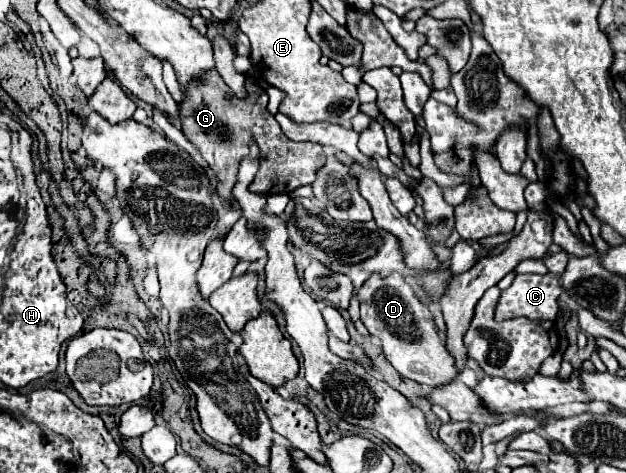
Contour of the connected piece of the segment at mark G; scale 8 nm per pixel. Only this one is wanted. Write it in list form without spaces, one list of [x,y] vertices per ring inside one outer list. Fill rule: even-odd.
[[[211,71],[211,73],[205,73],[205,77],[201,81],[193,83],[189,87],[189,93],[185,93],[183,103],[179,105],[181,131],[189,137],[189,141],[193,141],[193,145],[201,151],[203,159],[215,171],[215,175],[217,175],[217,193],[221,195],[221,199],[233,199],[231,187],[233,187],[233,183],[236,181],[239,163],[246,157],[248,145],[252,140],[257,141],[257,145],[259,145],[259,161],[261,161],[259,173],[257,173],[255,181],[251,183],[251,189],[255,193],[263,193],[263,195],[291,193],[293,189],[297,189],[301,185],[311,185],[315,181],[315,171],[325,163],[325,151],[323,151],[323,147],[317,145],[317,143],[297,143],[297,141],[291,141],[291,139],[287,139],[283,135],[283,131],[277,125],[275,117],[265,109],[265,105],[267,105],[267,93],[263,91],[263,87],[259,85],[257,79],[247,77],[247,91],[249,91],[249,97],[245,101],[235,99],[235,97],[233,97],[233,101],[225,101],[225,95],[231,93],[231,91],[221,81],[219,73]]]

